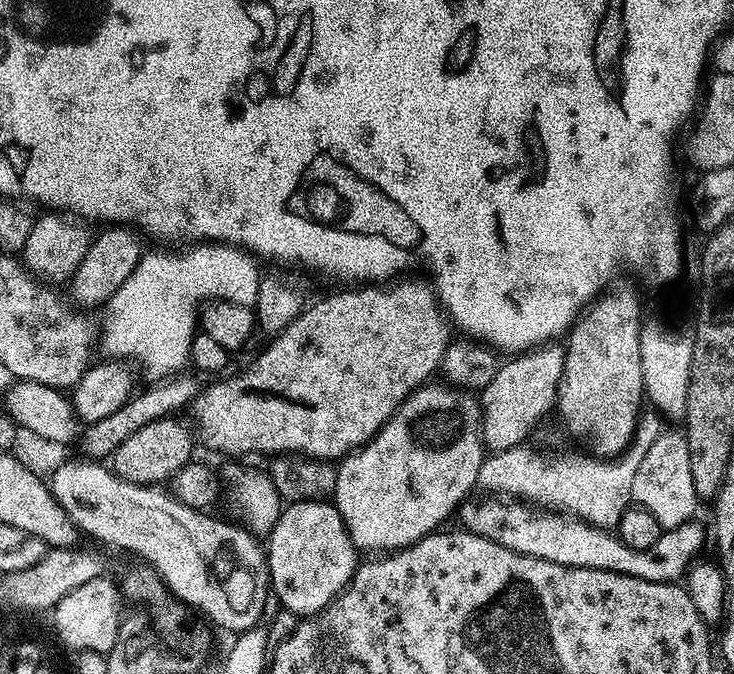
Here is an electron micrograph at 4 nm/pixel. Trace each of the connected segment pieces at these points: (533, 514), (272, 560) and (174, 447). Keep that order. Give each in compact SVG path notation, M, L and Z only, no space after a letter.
M488 494L485 500L469 498L460 505L458 517L465 529L473 532L475 536L484 536L488 540L498 542L518 554L526 554L534 558L542 558L546 562L554 562L571 568L589 568L590 570L606 570L626 574L634 578L642 578L646 582L662 582L670 584L679 581L687 573L690 565L701 555L704 548L704 528L695 522L680 524L676 528L661 531L658 542L650 546L650 550L634 550L622 542L615 531L598 528L594 524L588 524L579 520L577 516L570 516L562 512L553 512L538 508L534 504L527 503L519 498L509 498L504 494Z
M327 500L287 505L267 540L271 591L279 600L279 607L296 613L297 617L307 618L323 612L356 572L358 550L352 545L342 514L335 503Z
M175 415L158 418L150 422L150 426L142 426L142 430L130 434L130 438L126 438L126 442L114 450L110 457L110 467L118 478L130 483L160 486L171 481L182 470L182 466L189 464L193 459L194 432L189 425L187 428L182 421L176 419L180 418Z

